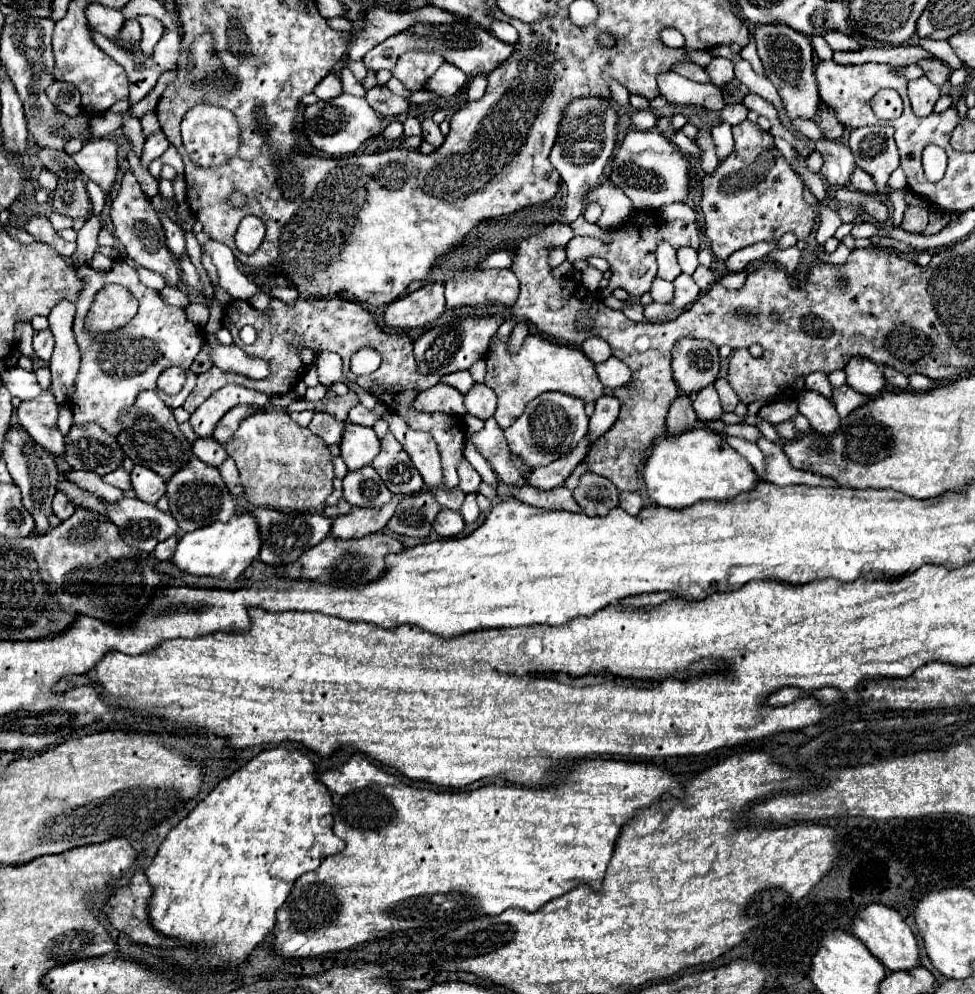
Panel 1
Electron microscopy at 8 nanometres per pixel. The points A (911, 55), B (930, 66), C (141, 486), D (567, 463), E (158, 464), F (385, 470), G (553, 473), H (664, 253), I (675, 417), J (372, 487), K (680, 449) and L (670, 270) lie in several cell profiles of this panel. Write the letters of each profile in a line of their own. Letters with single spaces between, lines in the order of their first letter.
A
B
C
D G
E
F
H L
I
J
K

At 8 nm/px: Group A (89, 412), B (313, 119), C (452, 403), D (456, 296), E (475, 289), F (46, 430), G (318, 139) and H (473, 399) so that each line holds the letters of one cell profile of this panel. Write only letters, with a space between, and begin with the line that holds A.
A
B G
C
D E
F
H

